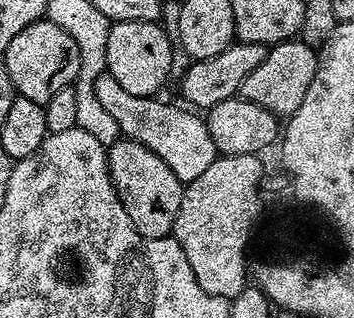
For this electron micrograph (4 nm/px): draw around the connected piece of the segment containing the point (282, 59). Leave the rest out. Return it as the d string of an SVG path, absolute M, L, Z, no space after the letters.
M296 37L279 43L268 50L265 61L245 77L239 87L239 95L253 101L276 117L289 117L301 109L301 101L305 101L305 93L309 93L309 85L315 80L315 70L319 68L319 55L316 48L304 43L302 38Z

